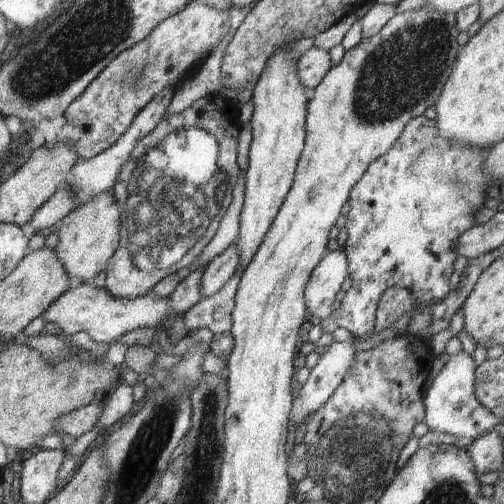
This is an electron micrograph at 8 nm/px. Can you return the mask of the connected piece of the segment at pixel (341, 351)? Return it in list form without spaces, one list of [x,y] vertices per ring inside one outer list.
[[[352,340],[347,342],[334,342],[320,351],[317,365],[309,370],[309,376],[305,380],[305,384],[299,386],[297,396],[294,396],[289,410],[288,423],[298,428],[311,412],[316,412],[319,406],[323,406],[327,402],[327,398],[333,395],[337,386],[342,382],[343,376],[347,374],[347,370],[351,368],[351,362],[355,360],[357,351]]]

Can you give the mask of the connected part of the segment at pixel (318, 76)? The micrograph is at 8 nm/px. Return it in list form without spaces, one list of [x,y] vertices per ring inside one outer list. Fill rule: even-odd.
[[[311,47],[295,60],[295,74],[303,88],[315,89],[330,67],[328,52],[321,48]]]

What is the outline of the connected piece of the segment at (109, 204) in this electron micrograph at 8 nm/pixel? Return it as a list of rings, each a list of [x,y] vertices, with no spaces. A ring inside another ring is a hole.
[[[109,190],[95,196],[93,202],[79,206],[62,221],[57,233],[58,243],[54,249],[72,281],[90,283],[99,272],[106,270],[109,260],[118,253],[121,214],[114,192]]]

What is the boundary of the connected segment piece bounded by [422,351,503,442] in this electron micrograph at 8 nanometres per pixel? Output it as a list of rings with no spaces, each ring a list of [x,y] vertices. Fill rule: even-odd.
[[[459,351],[449,356],[449,360],[433,378],[431,386],[422,399],[423,424],[427,426],[429,432],[453,435],[461,442],[468,442],[489,433],[503,422],[475,400],[473,396],[475,368],[472,356]]]

